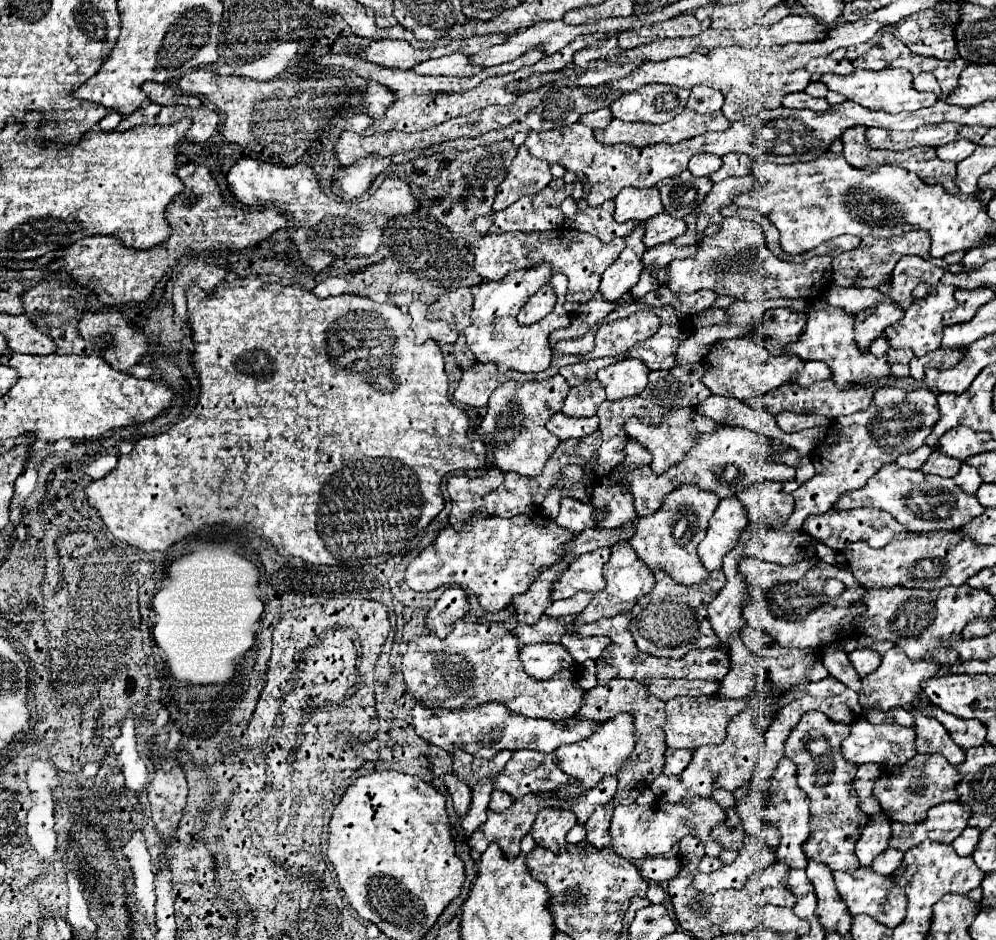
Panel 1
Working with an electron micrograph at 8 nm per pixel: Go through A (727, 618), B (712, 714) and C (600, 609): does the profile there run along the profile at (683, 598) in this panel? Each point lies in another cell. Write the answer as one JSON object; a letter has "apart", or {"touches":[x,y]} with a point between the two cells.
{"A":{"touches":[712,601]},"B":"apart","C":{"touches":[648,592]}}

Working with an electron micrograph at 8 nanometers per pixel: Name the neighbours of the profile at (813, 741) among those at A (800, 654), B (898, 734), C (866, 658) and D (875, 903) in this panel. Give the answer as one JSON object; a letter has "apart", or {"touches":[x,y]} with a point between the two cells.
{"A":"apart","B":{"touches":[841,749]},"C":"apart","D":{"touches":[845,871]}}

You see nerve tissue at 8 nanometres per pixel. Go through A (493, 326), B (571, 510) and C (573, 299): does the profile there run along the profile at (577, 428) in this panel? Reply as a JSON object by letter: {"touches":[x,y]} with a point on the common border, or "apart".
{"A":"apart","B":"apart","C":"apart"}

